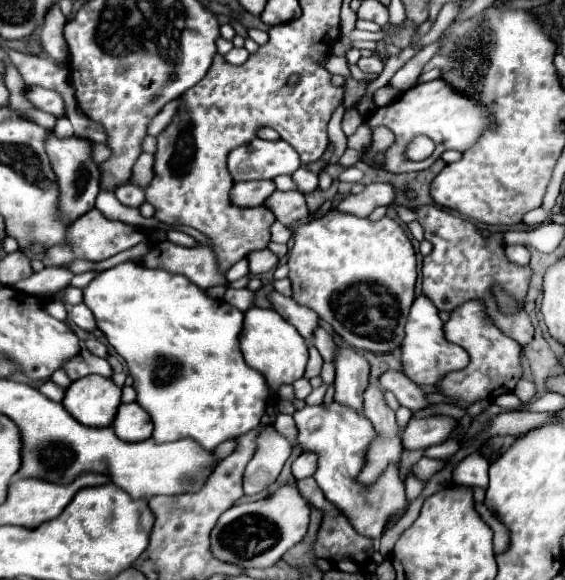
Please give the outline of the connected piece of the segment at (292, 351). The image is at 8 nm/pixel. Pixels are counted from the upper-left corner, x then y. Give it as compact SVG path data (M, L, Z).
M250 307L244 313L244 327L240 333L240 351L244 355L246 365L260 371L266 377L266 383L276 395L282 383L294 383L304 375L304 367L308 361L308 347L304 339L298 335L296 327L286 323L274 309Z

